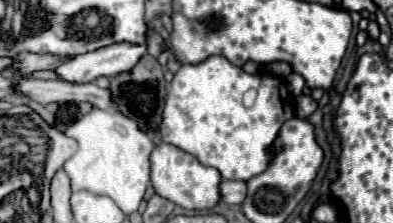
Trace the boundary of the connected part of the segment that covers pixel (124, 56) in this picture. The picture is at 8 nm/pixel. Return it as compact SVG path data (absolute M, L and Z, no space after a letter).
M110 44L94 52L80 54L70 62L54 68L62 80L68 82L94 82L98 76L118 76L132 70L132 66L146 54L146 44Z

